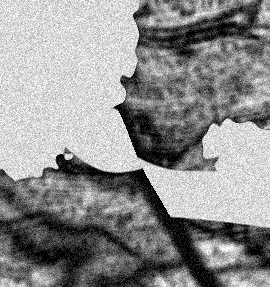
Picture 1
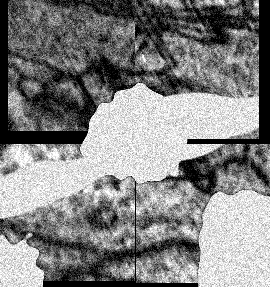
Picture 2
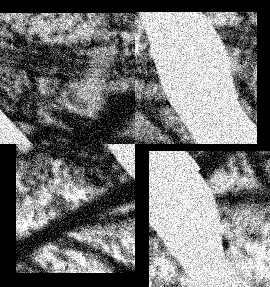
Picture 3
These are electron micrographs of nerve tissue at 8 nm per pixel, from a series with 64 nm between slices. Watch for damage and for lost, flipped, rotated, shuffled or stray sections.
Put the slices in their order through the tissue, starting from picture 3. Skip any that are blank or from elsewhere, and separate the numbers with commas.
3, 2, 1

